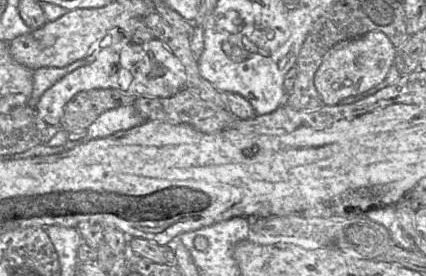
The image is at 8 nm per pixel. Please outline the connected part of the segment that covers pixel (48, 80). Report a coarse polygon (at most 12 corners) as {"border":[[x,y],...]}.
{"border":[[100,51],[64,67],[34,70],[33,92],[28,105],[65,75],[92,63]]}

